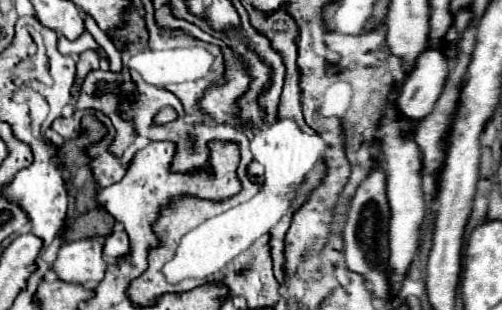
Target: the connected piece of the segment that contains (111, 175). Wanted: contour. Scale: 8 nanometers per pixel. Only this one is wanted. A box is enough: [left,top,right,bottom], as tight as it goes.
[91,152,129,188]

